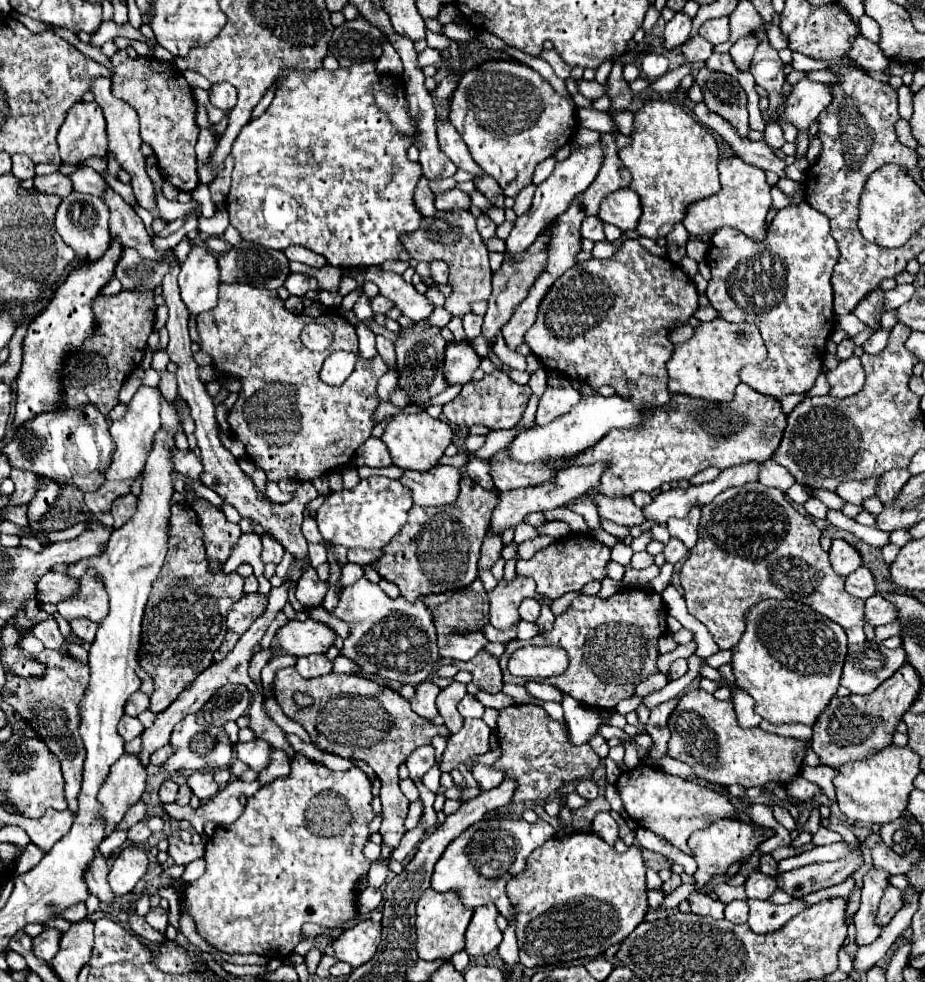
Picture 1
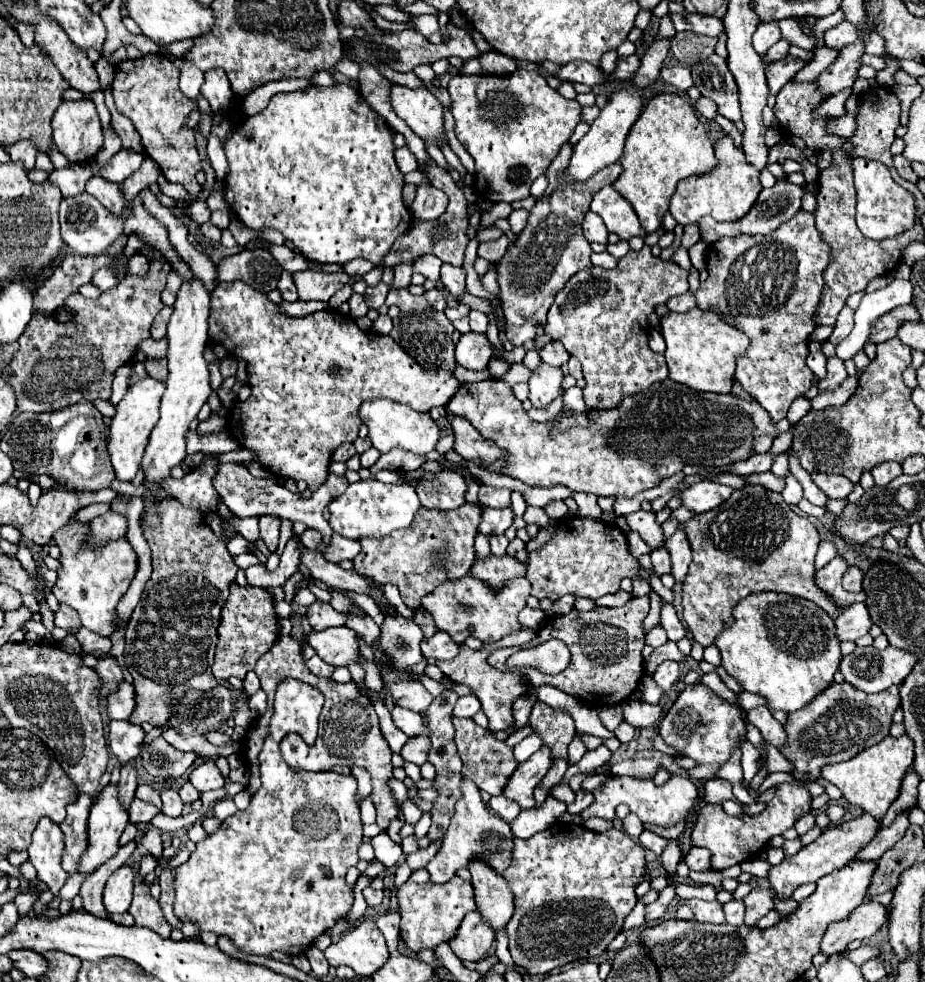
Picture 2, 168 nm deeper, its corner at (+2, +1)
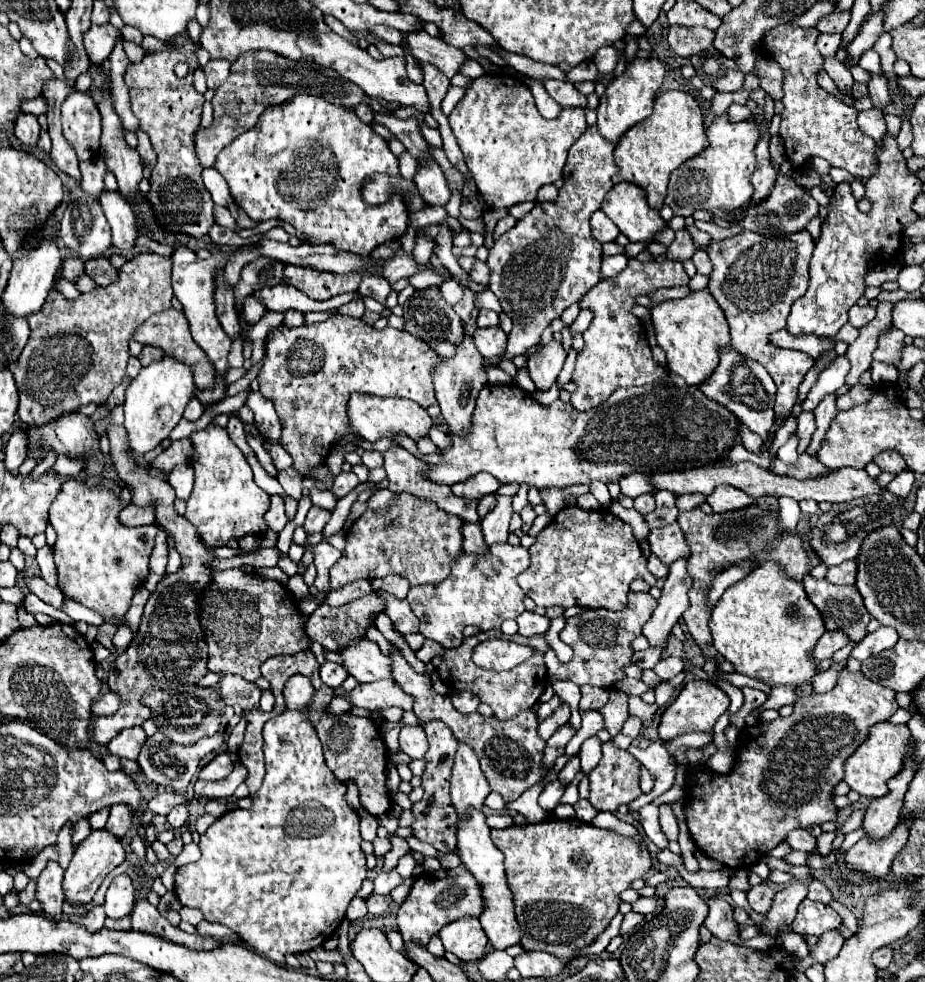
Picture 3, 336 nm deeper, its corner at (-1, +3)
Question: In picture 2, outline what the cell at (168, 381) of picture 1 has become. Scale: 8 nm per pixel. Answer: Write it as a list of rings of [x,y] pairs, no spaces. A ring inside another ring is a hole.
[[[144,359],[144,367],[148,371],[150,377],[154,379],[166,379],[168,375],[168,367],[166,367],[166,359]]]

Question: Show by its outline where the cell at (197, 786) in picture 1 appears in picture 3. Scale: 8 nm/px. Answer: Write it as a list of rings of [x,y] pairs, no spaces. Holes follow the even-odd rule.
[[[221,753],[209,765],[205,765],[201,769],[199,779],[203,779],[203,781],[219,781],[219,779],[225,779],[231,771],[233,771],[231,757],[227,753]]]

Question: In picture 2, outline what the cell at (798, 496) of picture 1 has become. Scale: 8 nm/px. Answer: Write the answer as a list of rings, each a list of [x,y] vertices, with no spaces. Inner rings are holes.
[[[754,473],[746,477],[746,485],[762,485],[768,491],[782,491],[784,489],[784,479],[776,477],[774,473]]]

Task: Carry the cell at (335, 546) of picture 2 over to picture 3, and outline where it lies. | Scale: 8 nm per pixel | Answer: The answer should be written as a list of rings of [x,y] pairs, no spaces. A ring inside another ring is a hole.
[[[321,541],[319,545],[315,545],[315,567],[317,567],[317,579],[315,579],[313,585],[315,585],[319,591],[329,589],[329,570],[335,565],[335,561],[339,561],[339,557],[341,557],[341,551],[335,549],[331,543]]]

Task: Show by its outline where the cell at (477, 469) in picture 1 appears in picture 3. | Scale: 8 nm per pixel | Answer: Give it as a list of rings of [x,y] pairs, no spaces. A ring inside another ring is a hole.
[[[493,493],[495,497],[495,509],[481,519],[481,529],[483,529],[483,537],[487,545],[495,545],[495,543],[505,543],[509,537],[509,519],[511,519],[511,499],[507,495],[499,495]]]

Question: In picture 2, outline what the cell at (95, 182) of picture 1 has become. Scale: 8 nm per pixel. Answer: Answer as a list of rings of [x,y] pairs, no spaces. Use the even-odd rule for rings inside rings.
[[[94,175],[92,181],[88,181],[86,191],[88,191],[90,195],[94,195],[110,213],[122,215],[124,197],[120,197],[120,189],[118,189],[116,183],[104,181],[100,175]]]

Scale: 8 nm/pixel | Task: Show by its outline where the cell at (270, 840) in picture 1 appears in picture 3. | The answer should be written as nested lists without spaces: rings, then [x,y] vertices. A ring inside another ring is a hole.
[[[293,675],[285,683],[283,697],[286,711],[263,728],[267,773],[261,789],[253,795],[253,807],[233,809],[219,817],[199,839],[201,859],[179,867],[175,873],[175,893],[181,905],[201,909],[205,921],[227,925],[249,947],[277,965],[285,965],[287,953],[305,953],[331,939],[345,917],[349,901],[367,877],[359,815],[345,801],[347,787],[325,765],[315,725],[309,721],[309,707],[315,697],[311,679]]]

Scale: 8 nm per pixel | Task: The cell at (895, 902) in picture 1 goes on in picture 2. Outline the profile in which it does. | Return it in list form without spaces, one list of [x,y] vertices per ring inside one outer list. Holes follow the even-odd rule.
[[[864,901],[864,905],[856,907],[848,919],[834,921],[828,925],[822,943],[820,953],[830,955],[838,951],[846,951],[846,945],[854,939],[868,939],[876,935],[886,919],[886,907],[874,901]]]

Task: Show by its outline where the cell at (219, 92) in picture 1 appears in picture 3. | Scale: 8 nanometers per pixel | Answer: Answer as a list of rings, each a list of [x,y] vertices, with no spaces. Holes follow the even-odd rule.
[[[211,59],[211,61],[203,67],[209,89],[217,89],[219,83],[223,83],[223,79],[227,79],[227,75],[229,75],[229,65],[231,65],[229,61]]]

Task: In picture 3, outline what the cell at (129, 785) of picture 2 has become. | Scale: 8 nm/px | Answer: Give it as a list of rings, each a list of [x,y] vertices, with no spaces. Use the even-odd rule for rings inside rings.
[[[127,803],[111,805],[111,815],[109,815],[109,821],[107,821],[107,829],[123,839],[123,835],[131,827],[131,819],[133,819],[133,811]]]

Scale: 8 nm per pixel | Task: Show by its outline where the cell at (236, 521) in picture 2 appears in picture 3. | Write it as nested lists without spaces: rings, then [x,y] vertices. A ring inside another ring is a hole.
[[[275,547],[275,550],[277,550],[280,553],[280,560],[278,561],[278,567],[280,567],[289,577],[294,576],[297,573],[297,564],[291,561],[287,554],[282,553],[279,551],[277,547]]]

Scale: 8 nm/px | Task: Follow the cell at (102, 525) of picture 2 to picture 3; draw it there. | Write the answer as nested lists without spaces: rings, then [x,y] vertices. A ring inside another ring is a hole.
[[[127,505],[119,513],[119,521],[125,523],[125,527],[139,527],[139,525],[149,525],[155,523],[155,513],[153,507],[135,507]]]

